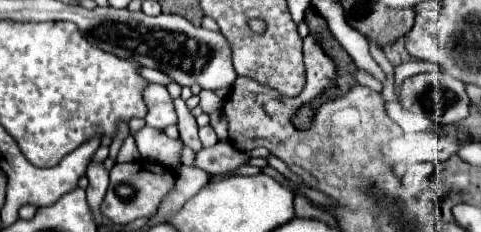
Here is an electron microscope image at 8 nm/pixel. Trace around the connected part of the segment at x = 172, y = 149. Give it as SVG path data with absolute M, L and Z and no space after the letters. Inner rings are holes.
M145 126L135 134L135 142L145 160L157 162L171 170L181 166L181 140L171 140L165 136L165 132Z

